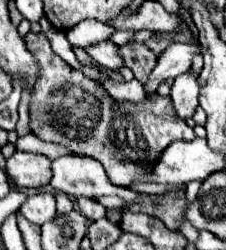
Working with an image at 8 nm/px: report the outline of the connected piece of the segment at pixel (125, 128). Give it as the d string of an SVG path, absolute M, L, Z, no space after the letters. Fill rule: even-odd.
M27 33L25 43L27 43L29 51L33 51L33 55L37 55L37 59L41 63L41 75L37 79L35 97L29 107L33 133L37 137L41 137L43 141L61 143L61 145L69 147L71 151L75 151L77 155L87 155L87 157L97 159L105 167L105 173L113 185L127 187L131 183L139 183L139 181L147 179L151 175L157 159L161 157L161 151L165 151L165 147L169 147L173 141L179 141L179 139L181 141L195 139L193 129L181 117L177 117L177 113L173 111L169 97L159 97L155 93L155 95L147 95L145 103L119 103L109 97L109 93L103 89L103 85L99 81L85 77L79 69L73 69L69 63L65 63L51 49L51 43L45 37L45 33Z

